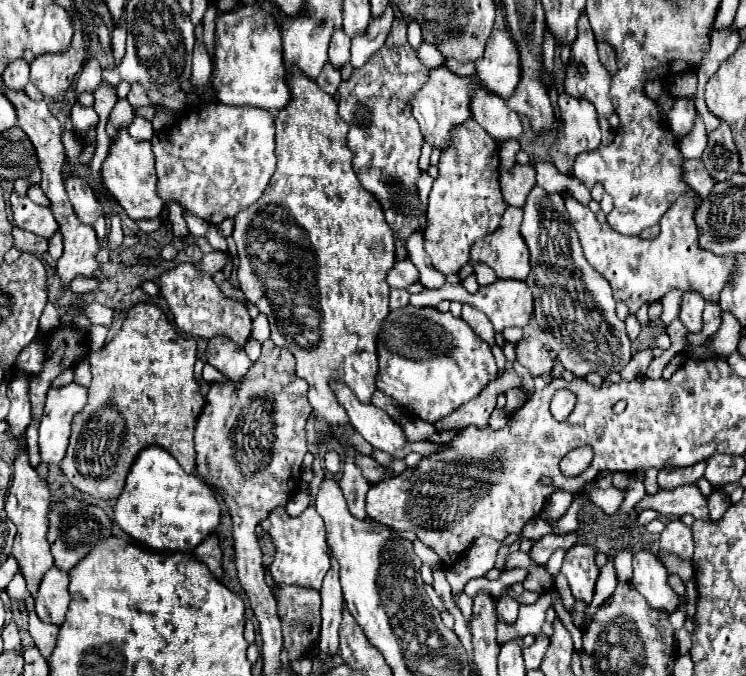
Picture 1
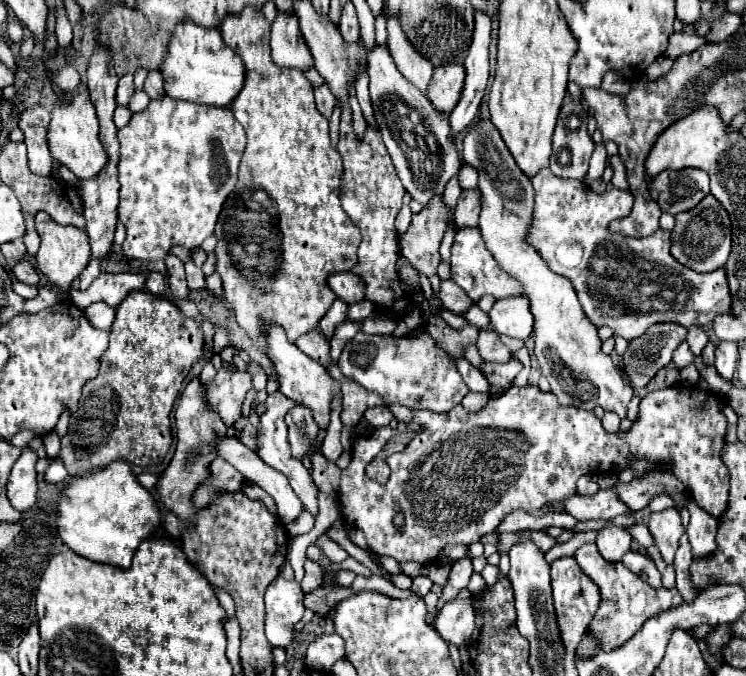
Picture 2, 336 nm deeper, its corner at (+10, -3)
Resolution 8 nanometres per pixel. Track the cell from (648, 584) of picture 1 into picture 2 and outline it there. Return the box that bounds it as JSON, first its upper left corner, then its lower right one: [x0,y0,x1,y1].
[596,526,632,562]

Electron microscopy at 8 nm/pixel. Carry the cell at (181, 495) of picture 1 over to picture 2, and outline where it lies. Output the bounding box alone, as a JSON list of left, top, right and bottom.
[58,460,162,568]

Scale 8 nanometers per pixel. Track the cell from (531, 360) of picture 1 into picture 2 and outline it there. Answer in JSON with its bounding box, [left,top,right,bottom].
[476,330,512,362]

